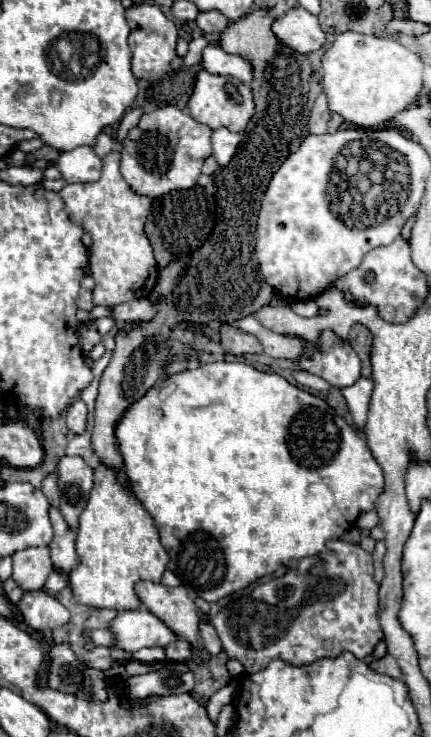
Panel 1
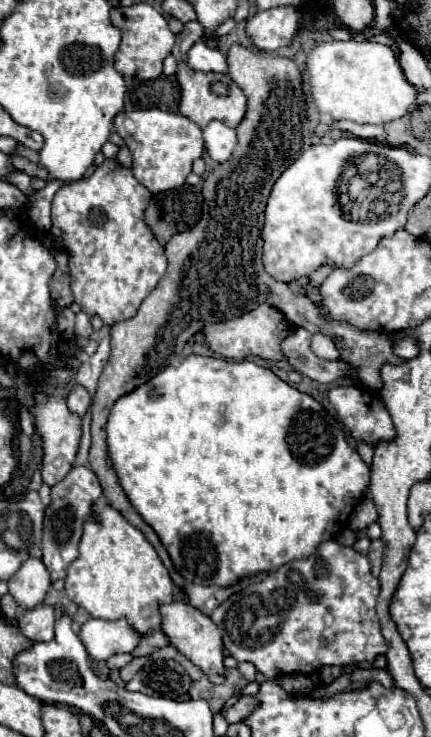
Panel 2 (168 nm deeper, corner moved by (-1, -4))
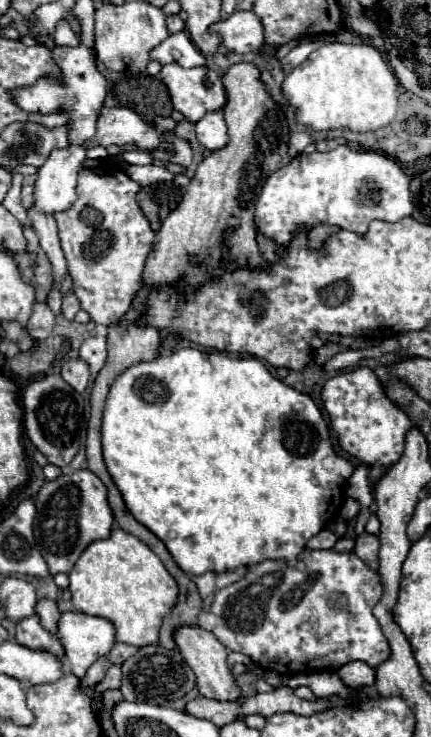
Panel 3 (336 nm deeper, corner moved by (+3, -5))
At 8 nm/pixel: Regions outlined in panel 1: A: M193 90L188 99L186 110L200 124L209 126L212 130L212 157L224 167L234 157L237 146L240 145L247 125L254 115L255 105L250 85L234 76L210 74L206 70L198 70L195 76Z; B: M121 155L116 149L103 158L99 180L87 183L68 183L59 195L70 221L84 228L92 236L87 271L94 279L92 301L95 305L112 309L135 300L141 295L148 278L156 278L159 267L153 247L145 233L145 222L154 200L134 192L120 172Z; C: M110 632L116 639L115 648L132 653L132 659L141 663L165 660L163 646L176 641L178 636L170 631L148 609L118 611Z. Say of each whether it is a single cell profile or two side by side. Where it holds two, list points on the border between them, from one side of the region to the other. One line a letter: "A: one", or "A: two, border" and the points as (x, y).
A: two, border (212, 130), (222, 126), (242, 135)
B: one
C: two, border (162, 647), (146, 646), (132, 653)

